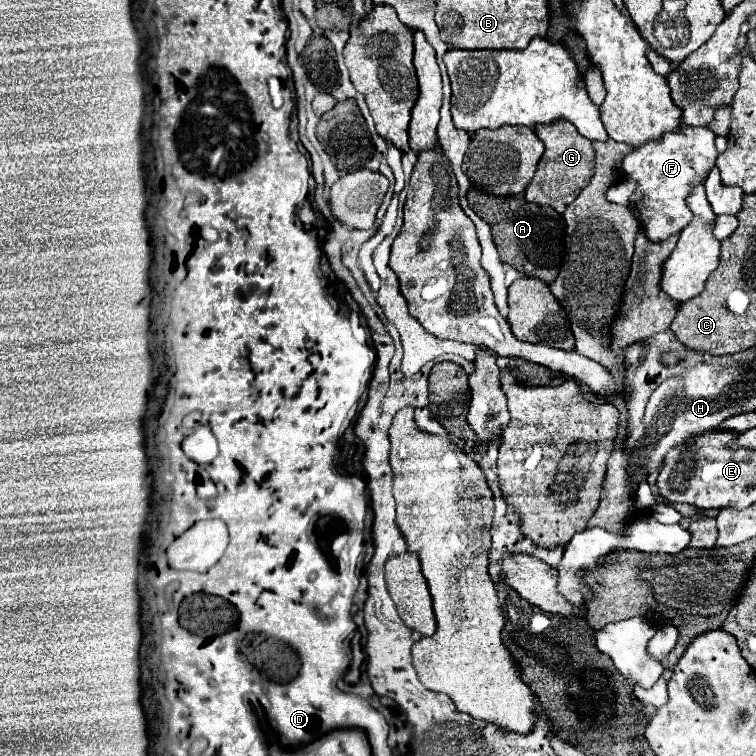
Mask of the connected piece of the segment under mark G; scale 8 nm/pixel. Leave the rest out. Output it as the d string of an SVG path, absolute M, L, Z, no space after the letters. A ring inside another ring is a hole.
M557 120L555 124L543 124L543 126L539 124L535 132L539 140L545 144L545 152L537 164L537 172L533 180L527 186L527 198L529 202L551 206L559 214L563 214L565 208L591 182L593 166L595 166L593 142L587 140L585 136L579 136L579 132L575 132L575 126L567 124L567 120Z

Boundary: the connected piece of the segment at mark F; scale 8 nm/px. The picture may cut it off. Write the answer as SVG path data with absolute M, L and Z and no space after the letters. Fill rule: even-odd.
M679 126L673 132L665 132L661 140L645 142L633 148L623 158L623 172L629 180L635 180L637 188L629 198L629 208L639 220L645 236L651 242L663 242L673 234L679 234L693 218L685 198L697 184L707 180L707 172L715 166L717 158L715 134L709 128Z

